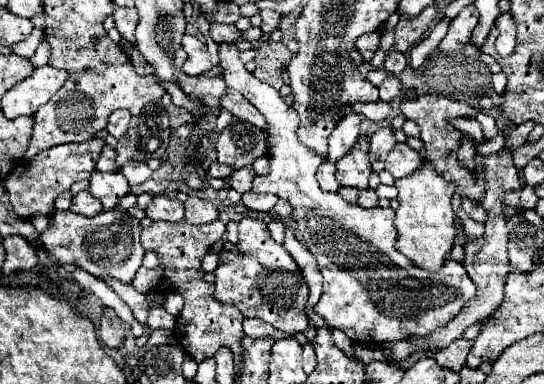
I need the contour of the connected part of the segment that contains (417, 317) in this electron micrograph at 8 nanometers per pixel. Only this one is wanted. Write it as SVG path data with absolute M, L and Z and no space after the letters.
M220 44L218 54L228 88L238 90L266 118L262 132L270 144L270 174L254 176L252 192L272 192L292 204L296 236L316 256L324 278L324 292L314 306L314 314L324 318L330 328L342 330L352 342L362 344L404 340L408 334L426 336L454 318L462 310L464 300L474 296L474 292L464 290L468 286L462 286L474 284L464 266L456 260L446 260L438 272L414 266L394 248L398 238L394 208L360 208L348 204L340 194L322 192L314 178L322 158L298 142L296 128L300 118L296 110L280 98L276 88L256 80L246 70L234 44Z

